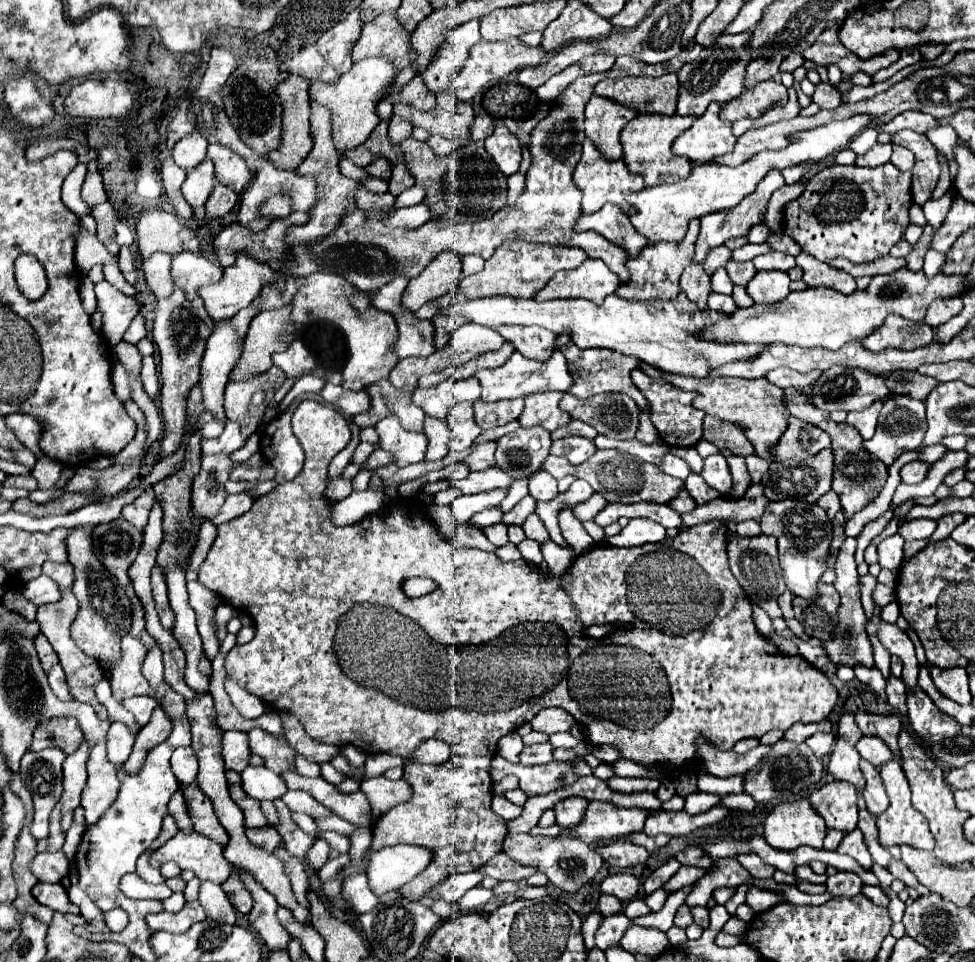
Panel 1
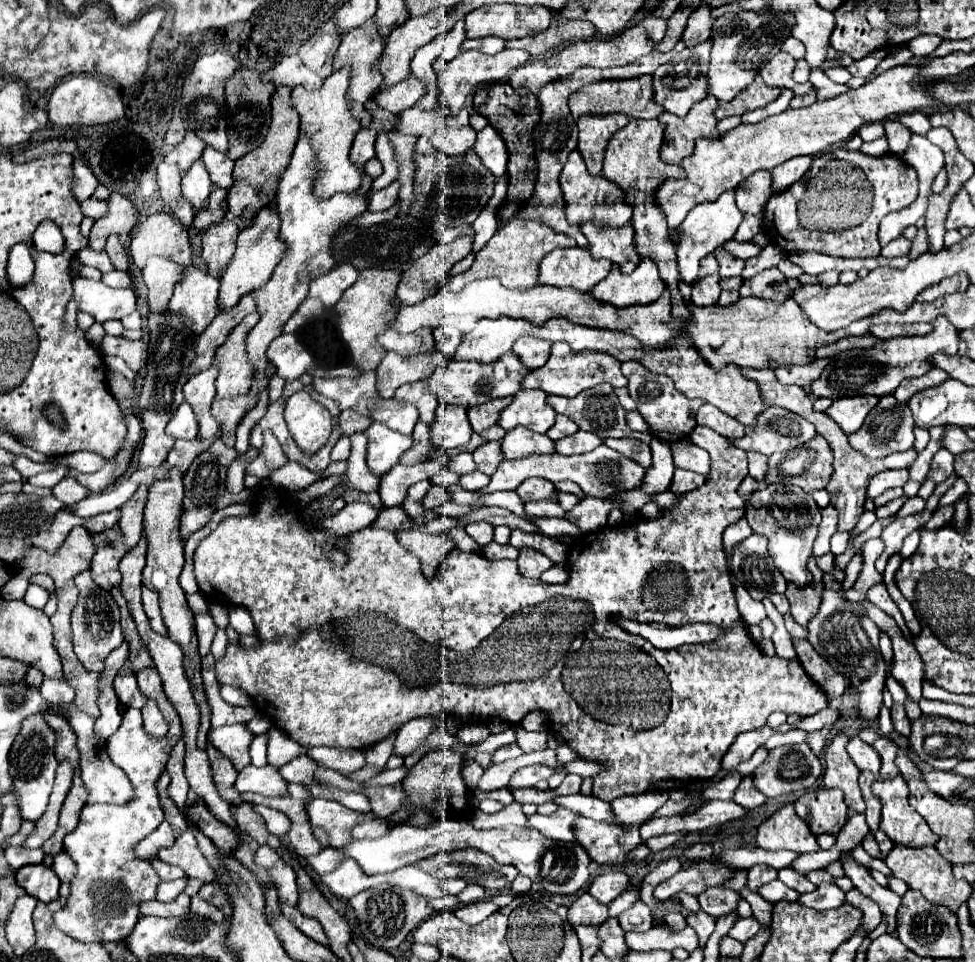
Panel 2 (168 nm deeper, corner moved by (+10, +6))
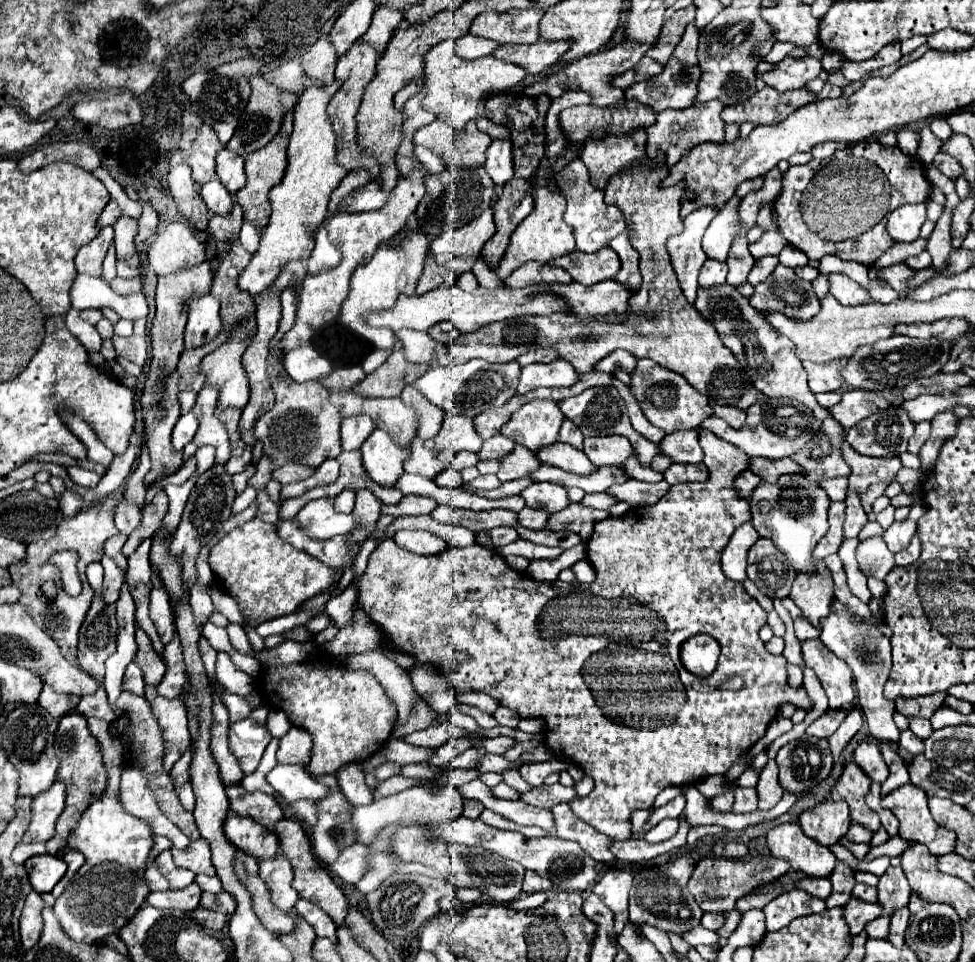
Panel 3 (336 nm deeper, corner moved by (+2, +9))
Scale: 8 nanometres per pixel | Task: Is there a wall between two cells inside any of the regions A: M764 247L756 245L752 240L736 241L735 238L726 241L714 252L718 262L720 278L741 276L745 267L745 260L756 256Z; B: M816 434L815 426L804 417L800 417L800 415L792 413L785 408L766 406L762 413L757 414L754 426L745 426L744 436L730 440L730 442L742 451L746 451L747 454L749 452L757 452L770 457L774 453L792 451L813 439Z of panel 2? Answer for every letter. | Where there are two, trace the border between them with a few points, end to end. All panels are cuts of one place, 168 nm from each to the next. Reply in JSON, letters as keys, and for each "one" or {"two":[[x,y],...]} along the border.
{"A":{"two":[[721,246],[733,254],[744,260]]},"B":"one"}

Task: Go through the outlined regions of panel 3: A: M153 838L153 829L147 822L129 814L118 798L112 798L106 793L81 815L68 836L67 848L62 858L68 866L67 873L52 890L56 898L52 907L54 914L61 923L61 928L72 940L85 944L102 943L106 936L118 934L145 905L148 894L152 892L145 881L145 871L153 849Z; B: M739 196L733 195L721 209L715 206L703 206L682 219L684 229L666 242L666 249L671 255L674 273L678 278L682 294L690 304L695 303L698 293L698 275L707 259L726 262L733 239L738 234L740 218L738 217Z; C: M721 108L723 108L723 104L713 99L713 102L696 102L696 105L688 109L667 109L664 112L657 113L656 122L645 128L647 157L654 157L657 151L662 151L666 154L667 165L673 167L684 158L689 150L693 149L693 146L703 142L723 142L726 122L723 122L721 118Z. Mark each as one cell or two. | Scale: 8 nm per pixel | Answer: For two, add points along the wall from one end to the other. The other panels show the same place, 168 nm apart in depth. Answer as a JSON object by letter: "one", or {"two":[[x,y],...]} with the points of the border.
{"A":{"two":[[67,848],[76,849],[83,856],[84,861],[56,899]]},"B":{"two":[[719,209],[708,223],[701,239],[701,247],[708,258]]},"C":"one"}

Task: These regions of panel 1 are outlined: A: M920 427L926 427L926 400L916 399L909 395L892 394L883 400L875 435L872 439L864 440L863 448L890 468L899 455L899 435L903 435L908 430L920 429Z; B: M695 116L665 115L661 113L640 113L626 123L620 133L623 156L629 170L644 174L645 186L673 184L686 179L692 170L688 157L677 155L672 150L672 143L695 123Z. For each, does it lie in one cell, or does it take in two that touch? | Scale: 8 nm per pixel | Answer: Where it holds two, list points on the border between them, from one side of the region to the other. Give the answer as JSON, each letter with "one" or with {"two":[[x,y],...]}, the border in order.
{"A":"one","B":"one"}

